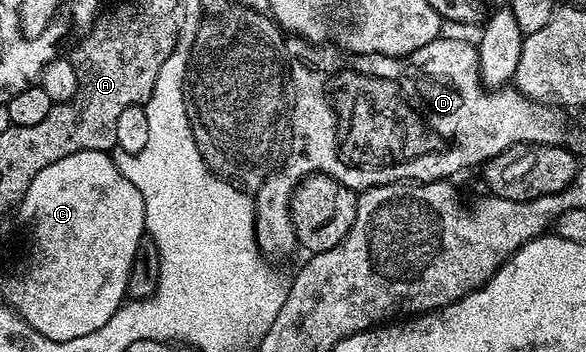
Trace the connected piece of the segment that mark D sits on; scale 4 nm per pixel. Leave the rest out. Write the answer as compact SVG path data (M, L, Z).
M293 36L286 41L285 54L288 58L287 74L292 86L291 114L293 110L293 119L290 122L288 119L287 126L288 129L289 126L293 129L293 155L290 156L289 163L285 166L285 174L274 173L255 192L253 233L257 236L258 250L265 256L289 254L292 250L298 249L297 234L293 231L293 223L289 221L289 199L297 183L310 174L326 174L327 177L334 178L354 192L370 190L372 186L382 186L392 182L439 182L452 179L454 177L452 174L457 174L460 170L467 169L468 166L480 167L489 158L499 156L499 152L520 142L538 142L541 146L555 146L566 141L564 139L565 130L561 127L562 111L558 107L548 102L537 102L533 98L528 98L526 94L520 94L516 88L488 90L482 85L477 47L472 41L469 43L461 38L442 36L436 38L431 44L423 44L423 48L405 55L404 58L392 58L382 54L344 54L328 44L313 45L306 42L304 38Z

